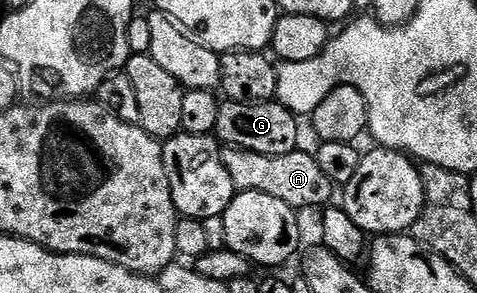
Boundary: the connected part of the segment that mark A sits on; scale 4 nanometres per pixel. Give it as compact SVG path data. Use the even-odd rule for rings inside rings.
M226 147L222 149L222 162L228 175L232 177L235 190L260 191L273 195L288 203L296 211L326 207L331 204L330 196L335 196L336 187L324 175L317 156L313 152L295 151L288 155L260 155L256 151Z

